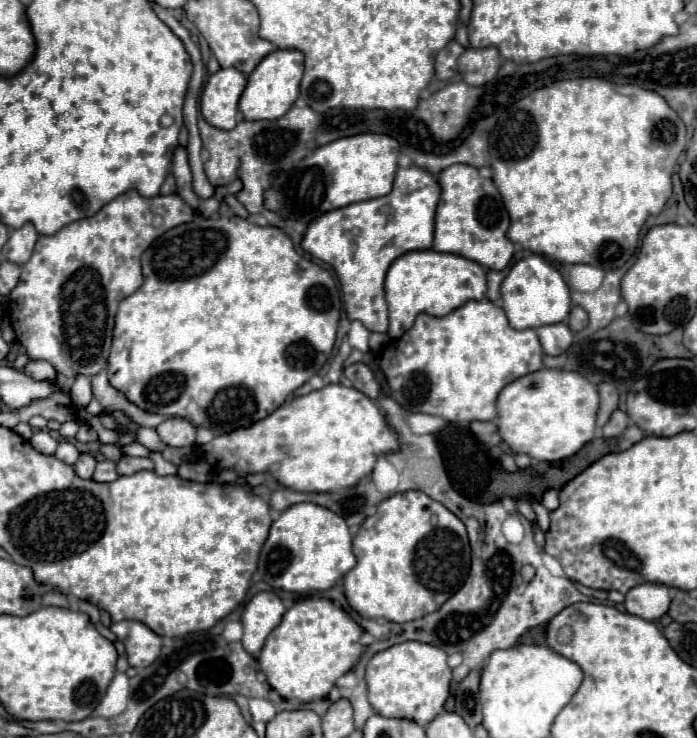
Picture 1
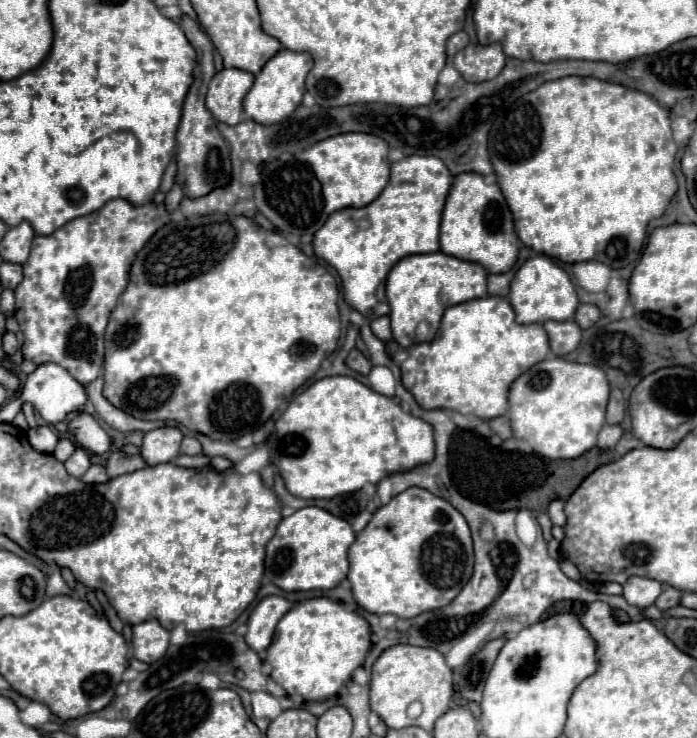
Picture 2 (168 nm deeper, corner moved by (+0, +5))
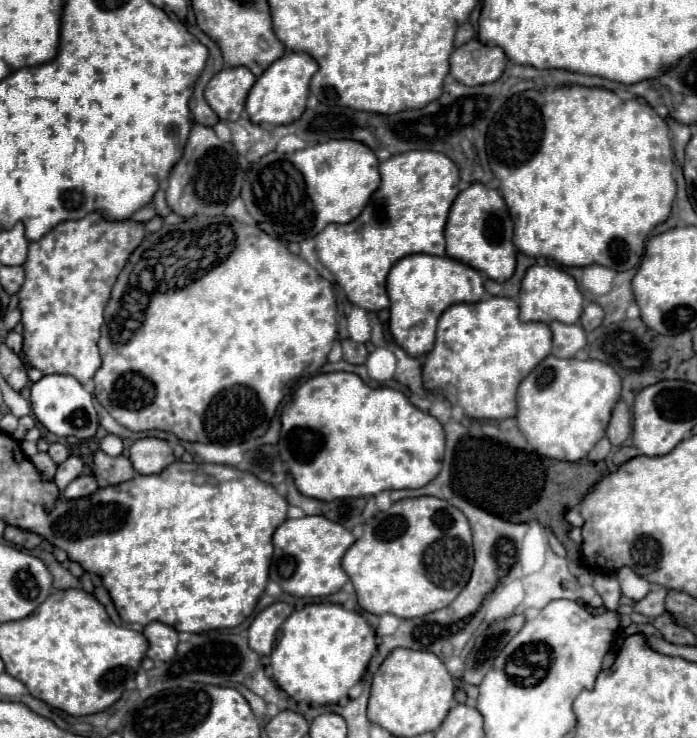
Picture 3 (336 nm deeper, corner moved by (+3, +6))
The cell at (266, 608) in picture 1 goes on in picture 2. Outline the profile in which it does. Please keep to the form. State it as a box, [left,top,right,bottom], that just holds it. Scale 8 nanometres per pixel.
[245,596,291,652]

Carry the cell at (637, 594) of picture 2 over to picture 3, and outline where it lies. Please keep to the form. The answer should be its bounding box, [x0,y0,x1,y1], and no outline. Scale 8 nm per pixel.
[618,567,650,601]

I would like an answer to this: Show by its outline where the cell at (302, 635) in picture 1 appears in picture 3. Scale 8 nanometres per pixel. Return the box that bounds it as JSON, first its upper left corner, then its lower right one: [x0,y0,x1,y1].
[270,603,376,705]

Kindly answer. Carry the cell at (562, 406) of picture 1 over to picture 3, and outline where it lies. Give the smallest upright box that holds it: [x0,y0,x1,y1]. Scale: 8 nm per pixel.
[516,355,620,461]

